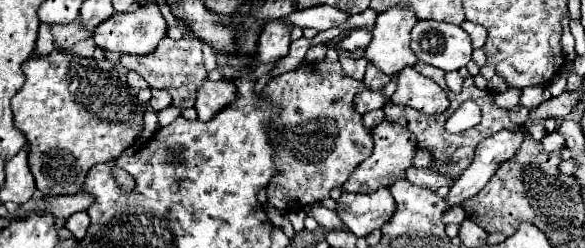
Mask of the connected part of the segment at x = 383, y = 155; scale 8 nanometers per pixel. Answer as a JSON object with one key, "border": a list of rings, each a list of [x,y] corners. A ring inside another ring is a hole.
{"border":[[[383,121],[373,129],[373,141],[375,141],[375,149],[373,149],[371,157],[365,159],[353,171],[353,175],[349,175],[349,179],[341,187],[343,193],[373,193],[379,187],[389,187],[397,179],[403,179],[405,169],[411,167],[411,161],[413,161],[415,151],[417,151],[417,141],[415,141],[411,131],[407,131],[405,127],[401,127],[397,123]]]}

